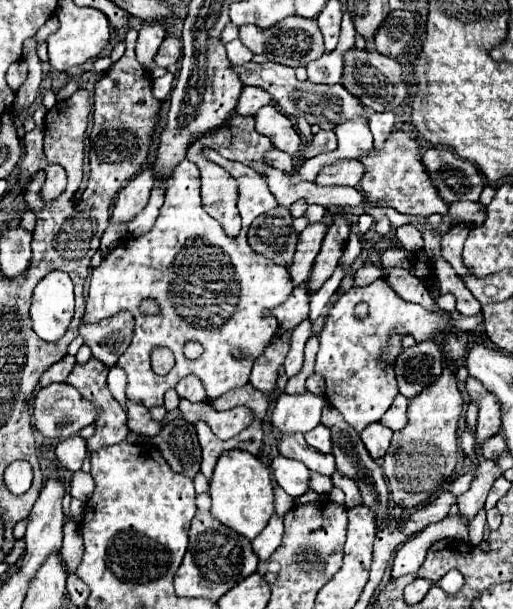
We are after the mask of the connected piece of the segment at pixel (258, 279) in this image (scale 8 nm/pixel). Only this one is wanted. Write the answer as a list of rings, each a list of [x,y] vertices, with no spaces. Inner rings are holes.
[[[204,149],[204,155],[208,161],[232,171],[236,179],[252,179],[252,185],[240,187],[250,189],[240,191],[240,235],[226,237],[218,221],[202,209],[198,167],[184,159],[166,181],[166,201],[154,227],[146,235],[122,241],[112,249],[102,265],[92,271],[90,279],[86,321],[98,323],[118,311],[130,311],[134,315],[134,339],[128,353],[124,353],[116,365],[124,369],[128,377],[126,397],[144,407],[162,405],[164,393],[176,387],[186,375],[196,375],[202,381],[210,401],[230,389],[244,387],[256,357],[270,345],[278,329],[276,317],[270,313],[264,315],[264,311],[282,305],[286,281],[270,281],[270,263],[266,257],[254,253],[246,241],[246,231],[254,217],[274,209],[278,203],[268,189],[266,177],[252,167],[228,161],[214,149]],[[146,297],[154,297],[160,303],[158,315],[142,315],[138,311],[140,301]],[[186,341],[198,341],[204,353],[198,359],[186,359],[182,351]],[[156,345],[166,345],[176,357],[176,365],[164,377],[156,375],[150,367],[150,351]],[[232,349],[242,351],[242,357],[234,357]]]

